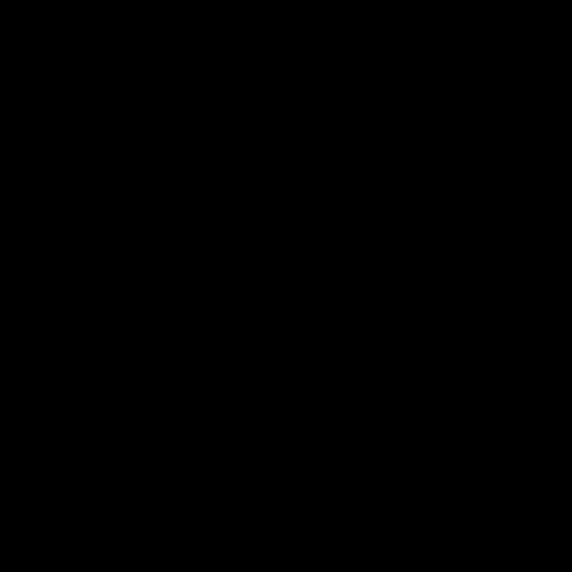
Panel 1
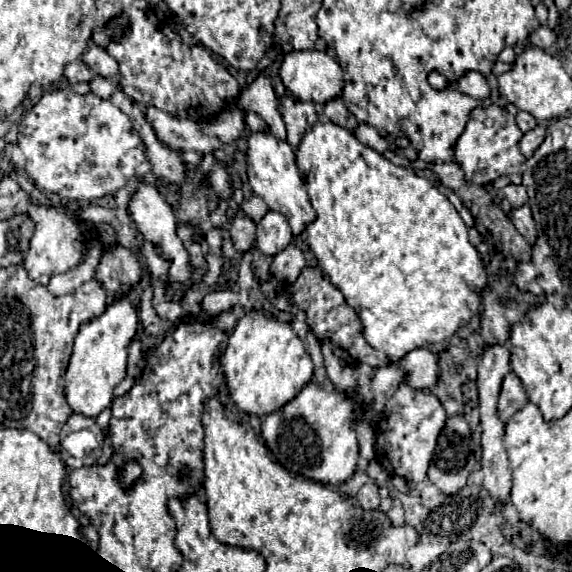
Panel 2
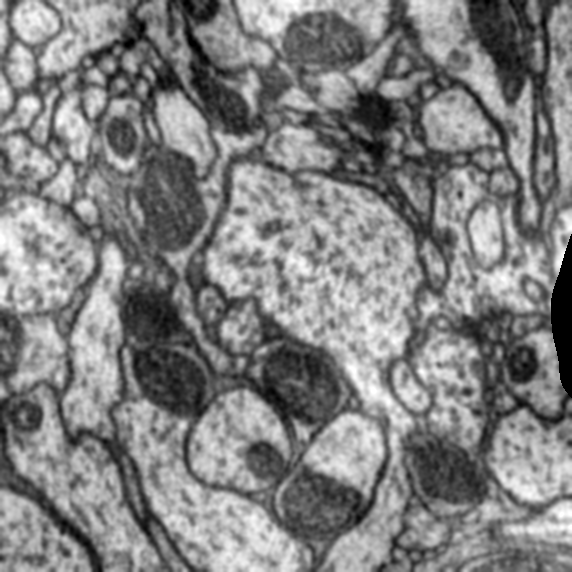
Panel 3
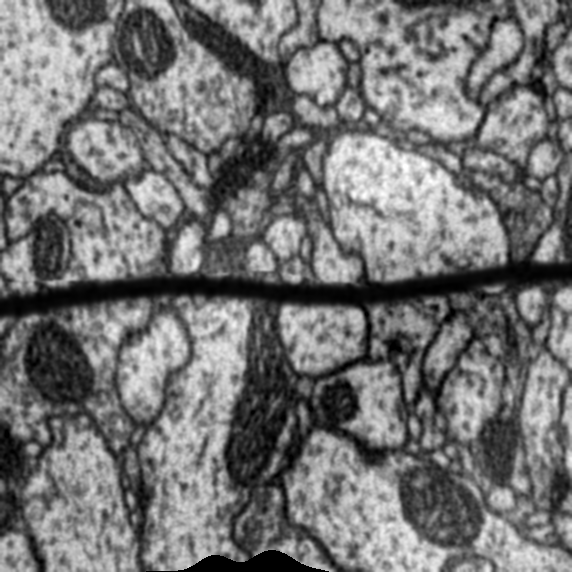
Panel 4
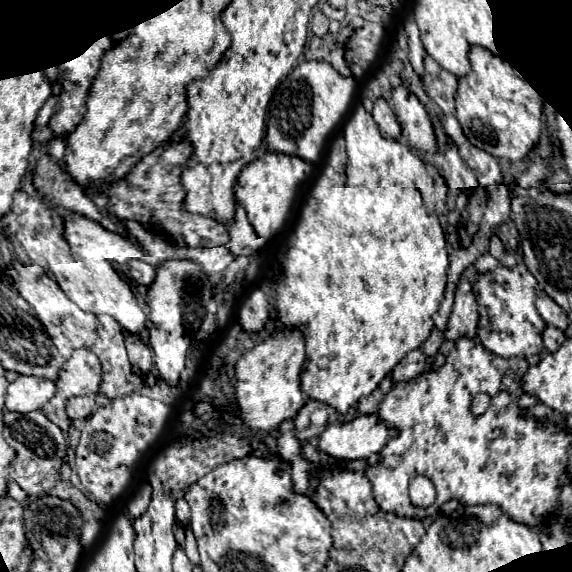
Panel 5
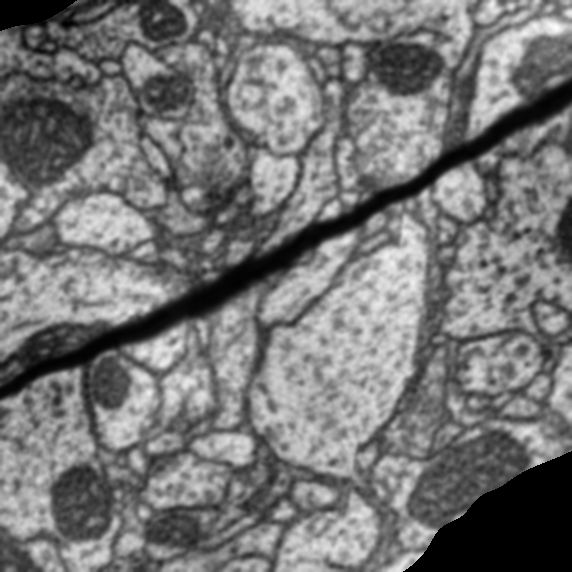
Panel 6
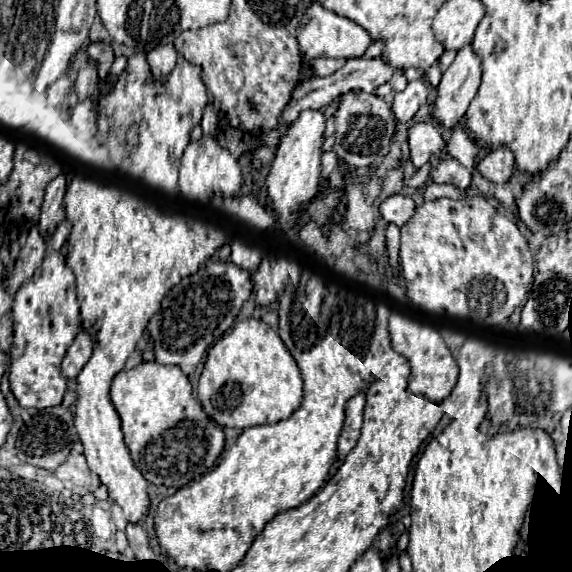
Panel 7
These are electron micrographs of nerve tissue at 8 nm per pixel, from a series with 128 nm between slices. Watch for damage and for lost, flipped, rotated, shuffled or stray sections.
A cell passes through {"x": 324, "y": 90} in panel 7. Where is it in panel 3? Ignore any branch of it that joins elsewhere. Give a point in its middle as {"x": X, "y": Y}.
{"x": 109, "y": 64}

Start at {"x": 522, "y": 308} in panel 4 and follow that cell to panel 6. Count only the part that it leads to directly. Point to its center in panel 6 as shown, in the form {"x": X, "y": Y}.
{"x": 306, "y": 496}

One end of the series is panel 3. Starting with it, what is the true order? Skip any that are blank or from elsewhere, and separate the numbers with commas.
3, 7, 5, 2, 6, 4

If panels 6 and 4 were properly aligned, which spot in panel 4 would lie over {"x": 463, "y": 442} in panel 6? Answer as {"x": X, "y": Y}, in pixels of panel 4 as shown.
{"x": 563, "y": 190}

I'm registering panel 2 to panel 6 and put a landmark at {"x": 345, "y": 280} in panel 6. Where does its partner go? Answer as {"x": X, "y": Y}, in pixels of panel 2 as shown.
{"x": 320, "y": 203}

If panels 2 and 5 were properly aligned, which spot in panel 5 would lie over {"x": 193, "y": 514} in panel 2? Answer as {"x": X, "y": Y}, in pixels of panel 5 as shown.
{"x": 174, "y": 94}

